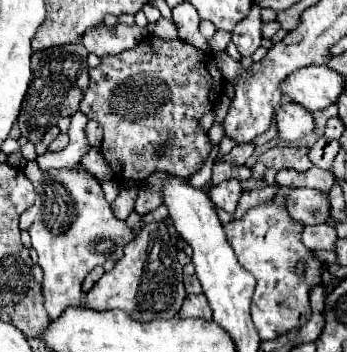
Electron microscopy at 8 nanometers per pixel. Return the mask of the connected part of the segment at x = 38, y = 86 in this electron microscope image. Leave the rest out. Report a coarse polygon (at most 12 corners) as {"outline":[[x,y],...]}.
{"outline":[[83,44],[31,56],[17,126],[29,142],[73,116],[89,86]]}

